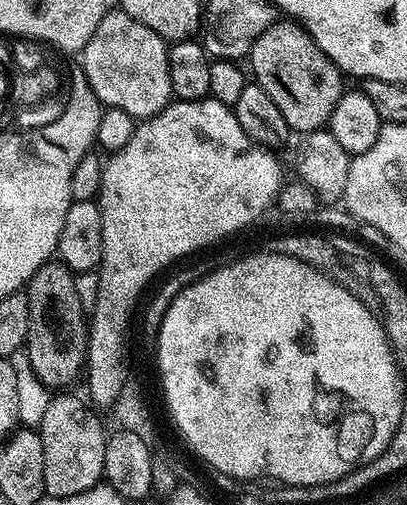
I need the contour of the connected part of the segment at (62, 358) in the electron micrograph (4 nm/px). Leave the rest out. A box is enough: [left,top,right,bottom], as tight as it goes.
[24,261,88,389]

